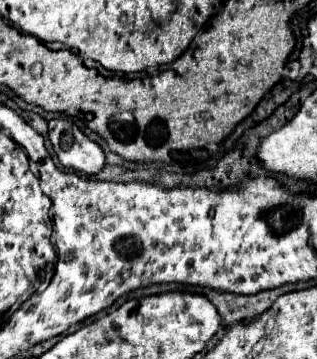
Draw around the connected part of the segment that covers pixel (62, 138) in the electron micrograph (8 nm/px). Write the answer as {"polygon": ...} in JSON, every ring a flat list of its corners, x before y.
{"polygon":[[54,118,48,122,48,138,62,166,80,170,84,174,96,174,102,170,106,158,104,150,90,140,74,122]]}

